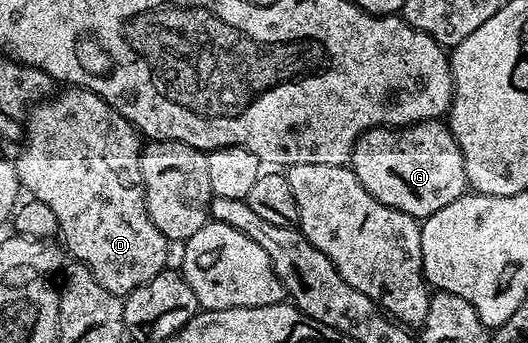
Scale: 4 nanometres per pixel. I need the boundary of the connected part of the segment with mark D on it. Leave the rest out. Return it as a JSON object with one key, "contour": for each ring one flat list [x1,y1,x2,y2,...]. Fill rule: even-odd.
{"contour":[[81,88,63,90,66,90,63,94,55,93,31,106,26,115,22,151,16,157,18,181,33,201,48,204,48,208,56,212,60,238,69,257,90,267,96,280,108,288,108,292,125,296,166,269,168,253,166,237,156,224,152,224,146,207,146,189,142,186,140,168,144,142,138,129,120,116,112,104,96,96,96,92]]}

